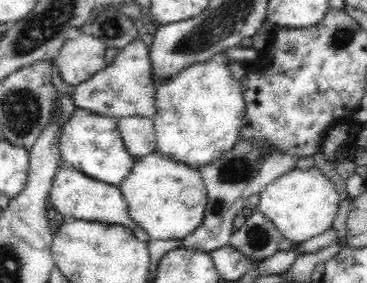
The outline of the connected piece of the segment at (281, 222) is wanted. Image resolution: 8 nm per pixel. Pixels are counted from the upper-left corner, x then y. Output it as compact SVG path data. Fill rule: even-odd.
M295 167L263 189L257 208L277 226L282 237L297 245L332 227L339 201L335 185L318 168Z

